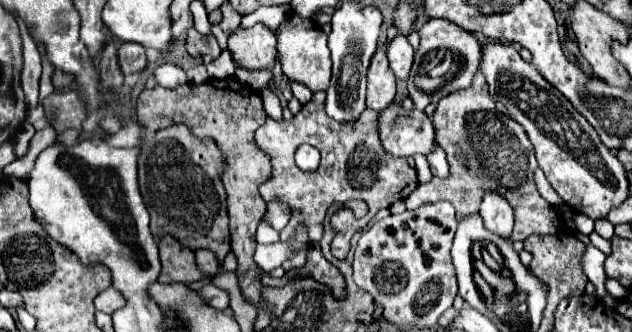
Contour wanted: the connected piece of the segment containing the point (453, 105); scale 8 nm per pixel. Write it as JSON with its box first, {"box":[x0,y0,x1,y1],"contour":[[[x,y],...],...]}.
{"box":[405,70,561,242],"contour":[[[479,70],[469,88],[451,92],[439,100],[433,114],[433,124],[437,130],[437,142],[447,152],[451,176],[445,180],[433,178],[429,184],[419,184],[419,188],[405,200],[407,208],[417,210],[421,204],[447,200],[455,206],[457,218],[463,218],[479,212],[485,190],[497,190],[507,198],[515,212],[515,230],[511,240],[523,242],[531,234],[555,234],[559,230],[561,218],[557,208],[539,194],[533,180],[533,172],[537,168],[533,144],[515,120],[495,108],[485,78]]]}

